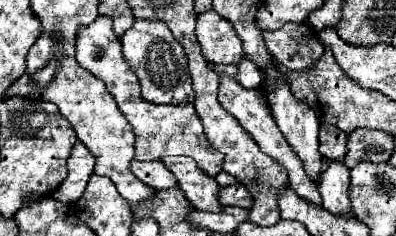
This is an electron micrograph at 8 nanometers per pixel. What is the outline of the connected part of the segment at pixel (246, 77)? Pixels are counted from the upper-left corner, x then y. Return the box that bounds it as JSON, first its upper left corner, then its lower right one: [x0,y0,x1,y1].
[236,59,262,87]

